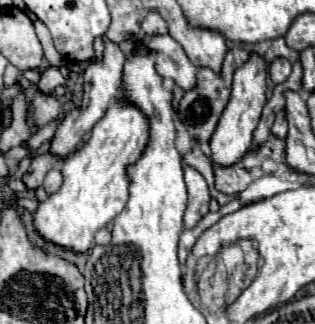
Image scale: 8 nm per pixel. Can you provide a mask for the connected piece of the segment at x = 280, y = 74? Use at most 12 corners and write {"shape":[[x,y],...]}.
{"shape":[[283,57],[271,61],[269,75],[275,83],[285,83],[291,63]]}

